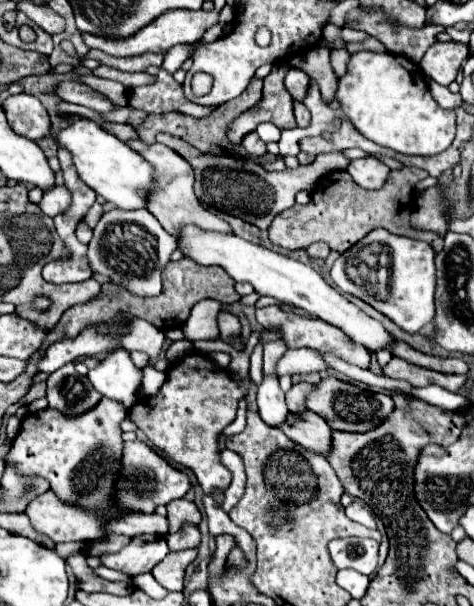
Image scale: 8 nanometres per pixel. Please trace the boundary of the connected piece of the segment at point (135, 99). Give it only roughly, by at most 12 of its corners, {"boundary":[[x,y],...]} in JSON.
{"boundary":[[164,68],[156,84],[134,88],[128,104],[150,114],[208,116],[216,106],[186,100]]}

